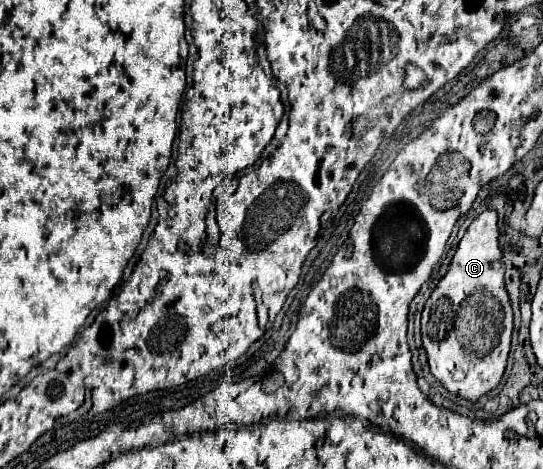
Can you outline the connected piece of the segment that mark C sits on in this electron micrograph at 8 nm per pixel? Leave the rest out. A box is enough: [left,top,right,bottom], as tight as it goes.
[421,209,513,401]

